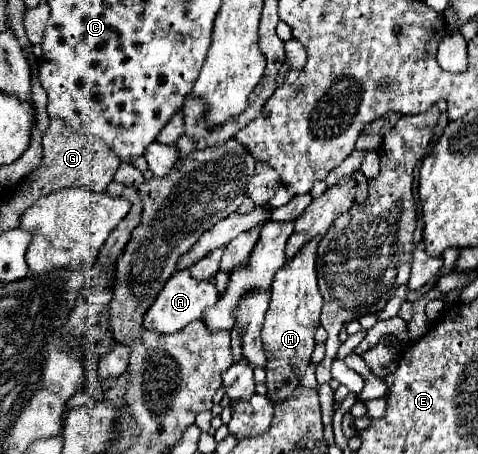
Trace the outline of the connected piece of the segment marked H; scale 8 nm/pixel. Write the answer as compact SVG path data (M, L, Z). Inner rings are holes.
M320 237L316 241L308 241L292 261L286 261L284 267L276 273L274 283L270 287L272 299L266 311L264 327L262 327L262 341L264 349L268 351L268 367L266 367L266 387L268 399L272 403L280 399L288 399L292 391L300 385L300 377L310 361L314 349L314 331L320 325L320 309L322 309L322 295L316 283L316 249Z

